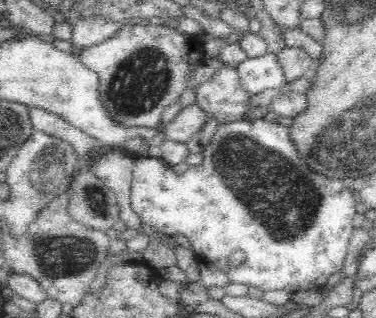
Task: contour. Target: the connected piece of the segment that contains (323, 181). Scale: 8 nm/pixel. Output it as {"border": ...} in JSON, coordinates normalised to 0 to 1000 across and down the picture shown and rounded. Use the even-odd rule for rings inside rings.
{"border":[[[699,368],[676,384],[652,377],[596,387],[577,396],[559,450],[543,462],[537,478],[543,494],[537,513],[505,522],[505,528],[479,553],[428,497],[380,487],[370,491],[356,506],[346,635],[354,664],[378,689],[380,704],[394,701],[412,730],[428,730],[434,739],[465,742],[468,736],[481,736],[481,742],[503,755],[519,811],[529,805],[535,824],[559,824],[566,830],[577,849],[604,865],[609,893],[649,893],[660,906],[684,903],[694,909],[702,925],[734,912],[755,912],[769,918],[769,925],[801,912],[848,915],[854,903],[870,893],[883,862],[910,855],[912,833],[918,833],[926,758],[936,745],[936,726],[941,720],[939,682],[949,673],[944,660],[944,642],[949,635],[947,613],[931,591],[926,572],[907,563],[880,563],[867,550],[832,538],[832,531],[822,531],[822,522],[811,513],[811,503],[798,491],[793,469],[785,462],[766,399],[742,390],[737,381],[699,377]],[[630,789],[641,789],[652,799],[652,821],[633,840],[617,840],[606,814]]]}

